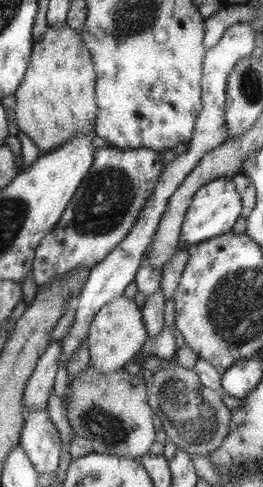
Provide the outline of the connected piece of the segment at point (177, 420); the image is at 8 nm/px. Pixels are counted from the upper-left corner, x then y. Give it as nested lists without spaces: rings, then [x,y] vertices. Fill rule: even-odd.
[[[176,361],[153,373],[149,390],[155,410],[162,417],[166,436],[191,454],[209,456],[218,450],[228,434],[231,417],[231,410],[222,402],[222,393],[203,387],[194,369],[184,368]]]

